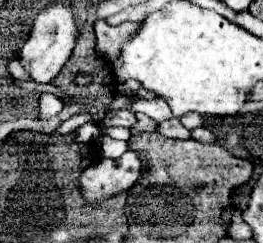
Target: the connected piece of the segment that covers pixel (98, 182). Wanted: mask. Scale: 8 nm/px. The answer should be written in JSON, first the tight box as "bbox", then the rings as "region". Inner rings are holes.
{"bbox":[80,150,142,202],"region":[[[128,150],[120,158],[102,158],[98,164],[88,166],[80,176],[80,186],[88,202],[100,202],[108,196],[130,190],[140,178],[142,162],[136,152]]]}

